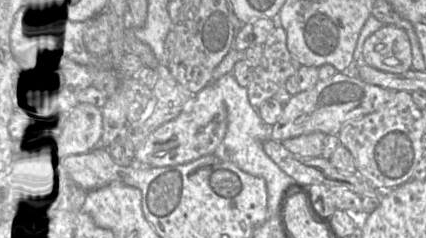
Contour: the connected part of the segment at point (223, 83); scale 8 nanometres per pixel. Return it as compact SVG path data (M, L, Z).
M231 48L212 73L212 83L220 90L227 108L227 130L222 141L222 149L227 157L241 170L253 176L262 177L265 180L268 194L267 220L271 216L276 216L283 190L295 180L281 170L263 149L264 141L270 139L272 125L267 125L263 122L257 109L249 102L247 87L239 85L232 75L233 66L239 60L245 60L245 53Z

